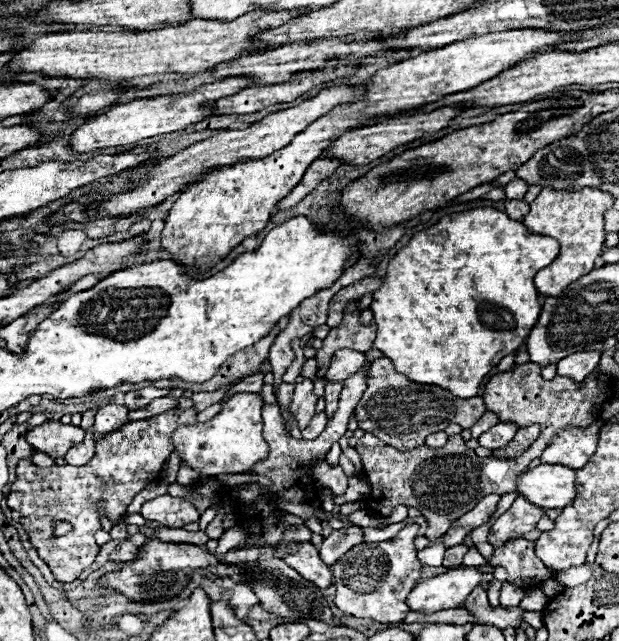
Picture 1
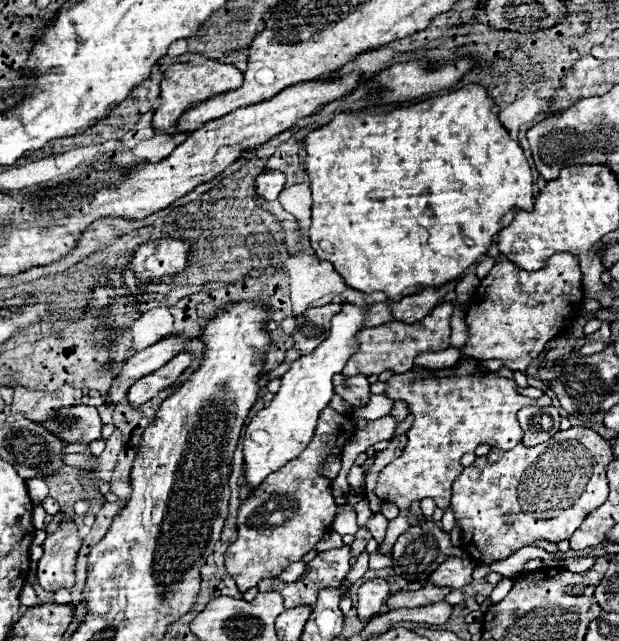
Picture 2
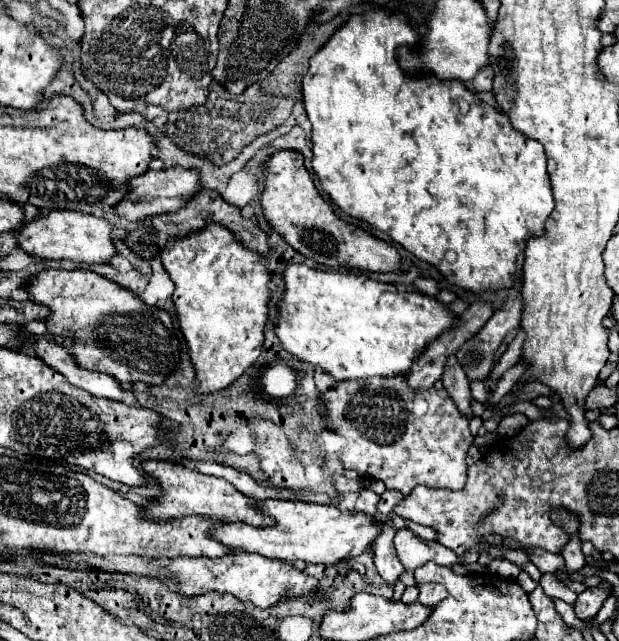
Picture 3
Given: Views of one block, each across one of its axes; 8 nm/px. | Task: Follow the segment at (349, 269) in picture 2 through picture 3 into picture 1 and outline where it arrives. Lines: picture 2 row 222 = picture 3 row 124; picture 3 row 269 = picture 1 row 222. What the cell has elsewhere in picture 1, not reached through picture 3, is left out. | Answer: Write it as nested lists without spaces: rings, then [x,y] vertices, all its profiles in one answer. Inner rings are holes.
[[[474,208],[442,216],[434,226],[416,232],[388,264],[382,286],[372,294],[370,310],[376,324],[374,348],[394,362],[396,372],[418,384],[434,384],[460,398],[474,398],[484,376],[506,356],[518,350],[540,316],[534,274],[546,268],[560,252],[560,244],[526,230],[518,220],[494,208]]]

